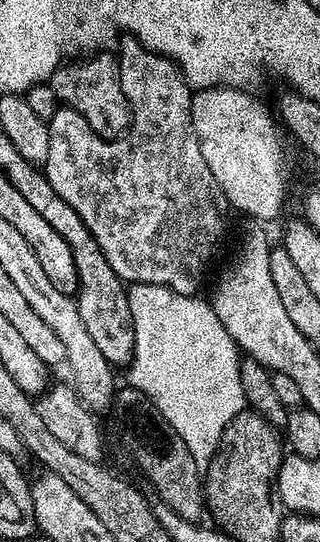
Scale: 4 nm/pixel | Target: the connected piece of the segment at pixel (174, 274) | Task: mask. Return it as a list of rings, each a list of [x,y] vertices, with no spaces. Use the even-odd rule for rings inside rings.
[[[125,34],[120,37],[121,52],[117,56],[117,65],[121,71],[121,85],[123,94],[129,103],[131,113],[131,123],[129,131],[124,136],[116,140],[104,140],[99,134],[87,126],[83,114],[79,114],[74,108],[64,106],[58,107],[57,113],[47,122],[49,125],[49,137],[51,138],[51,150],[47,153],[47,162],[43,165],[45,177],[55,186],[55,194],[83,218],[87,230],[91,230],[93,240],[99,242],[107,262],[111,262],[111,270],[120,280],[135,284],[163,284],[165,287],[175,290],[180,296],[197,296],[200,293],[201,283],[205,280],[205,271],[209,268],[209,263],[213,260],[213,251],[217,248],[217,243],[221,240],[221,235],[225,232],[225,211],[230,211],[230,204],[225,200],[224,191],[219,183],[215,182],[215,177],[211,174],[210,167],[207,166],[206,159],[200,150],[199,138],[195,134],[195,127],[192,125],[191,104],[193,92],[185,82],[185,75],[177,64],[167,56],[161,56],[157,52],[152,52],[150,48],[144,48],[137,41],[137,37],[132,34]]]

